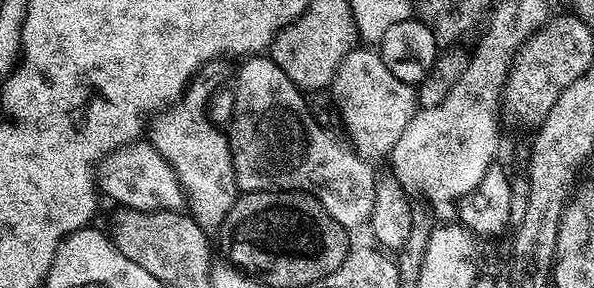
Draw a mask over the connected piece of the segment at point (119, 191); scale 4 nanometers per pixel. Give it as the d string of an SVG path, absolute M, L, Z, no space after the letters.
M133 143L123 145L115 153L98 166L98 189L112 201L117 201L124 209L141 209L154 211L155 209L183 210L186 205L186 194L176 172L151 143Z

